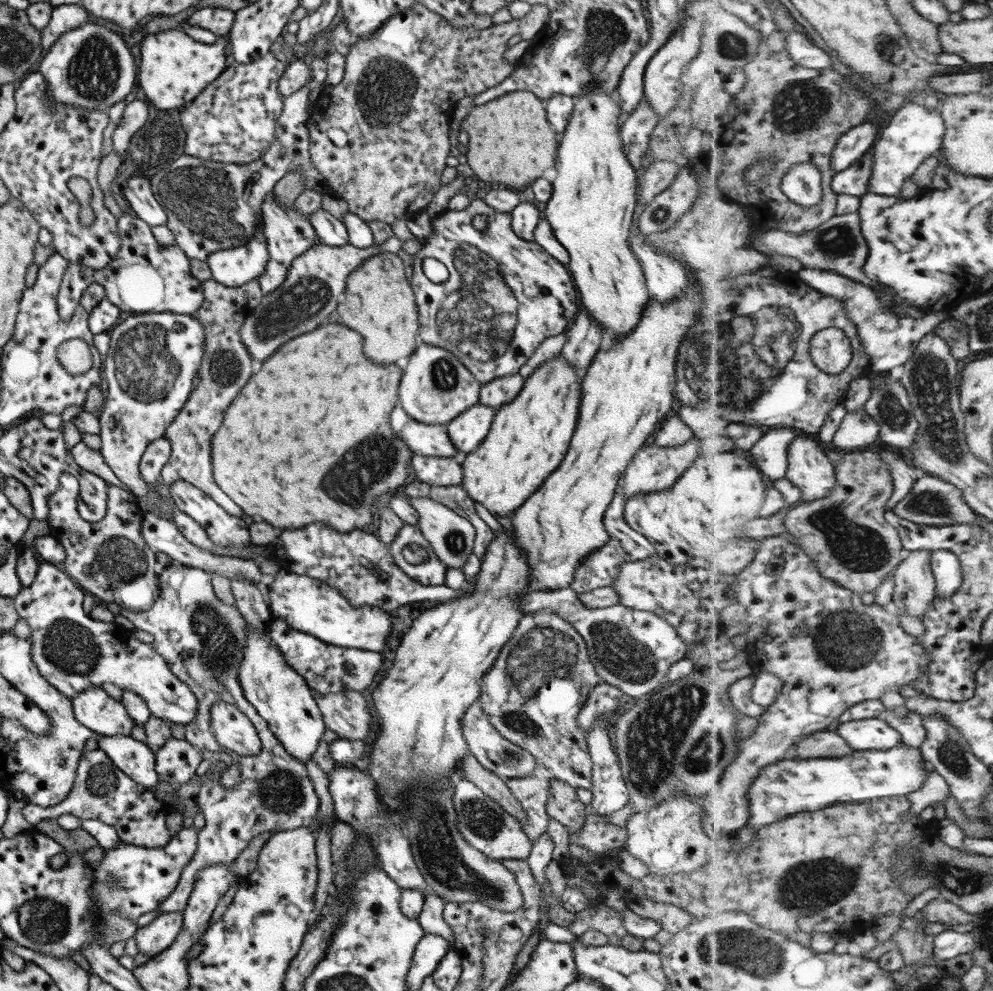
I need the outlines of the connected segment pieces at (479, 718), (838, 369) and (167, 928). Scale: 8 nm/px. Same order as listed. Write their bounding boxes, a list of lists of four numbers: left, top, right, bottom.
[[461,701,537,780],[810,327,853,376],[135,911,183,956]]

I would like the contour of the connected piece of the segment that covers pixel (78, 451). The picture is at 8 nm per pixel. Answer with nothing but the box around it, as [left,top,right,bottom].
[68,440,129,492]

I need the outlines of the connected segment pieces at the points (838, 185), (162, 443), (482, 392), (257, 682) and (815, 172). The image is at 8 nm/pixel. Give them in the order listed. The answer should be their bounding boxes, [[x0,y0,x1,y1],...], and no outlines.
[[833,151,875,196],[138,437,171,484],[478,375,524,410],[237,622,326,764],[781,162,824,201]]

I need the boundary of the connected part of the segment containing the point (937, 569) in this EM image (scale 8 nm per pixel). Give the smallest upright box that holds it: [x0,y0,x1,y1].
[931,549,963,597]

